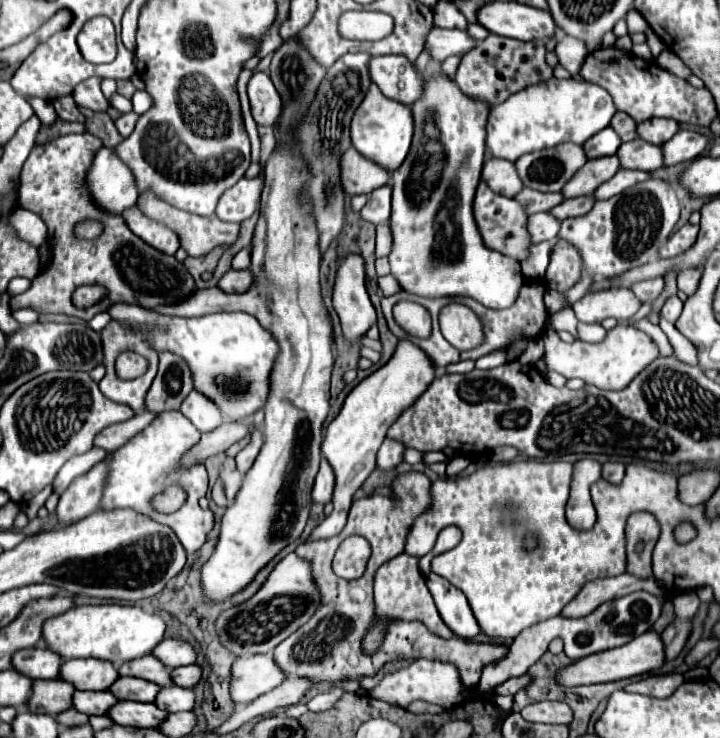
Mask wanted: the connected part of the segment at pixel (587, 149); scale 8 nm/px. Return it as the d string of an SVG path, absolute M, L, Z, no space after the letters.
M612 127L602 129L600 133L596 133L594 137L590 137L582 147L588 159L598 159L598 157L606 157L606 155L614 155L620 147L620 139L616 135L616 131Z

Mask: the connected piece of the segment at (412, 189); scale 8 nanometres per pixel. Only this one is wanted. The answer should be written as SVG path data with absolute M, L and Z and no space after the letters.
M432 71L426 79L426 89L422 89L422 97L414 101L410 109L414 117L412 147L400 169L392 173L392 275L408 293L416 293L422 297L466 295L490 309L506 309L516 301L524 281L520 263L510 261L510 257L484 247L472 217L472 201L480 183L480 171L486 151L486 119L490 113L488 105L484 101L474 101L472 97L466 97L466 93L462 93L458 85L442 71Z

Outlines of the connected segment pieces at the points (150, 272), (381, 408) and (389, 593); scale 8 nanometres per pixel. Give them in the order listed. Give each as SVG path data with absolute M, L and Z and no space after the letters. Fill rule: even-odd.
M82 133L64 135L44 145L34 145L34 149L30 151L30 157L26 159L20 175L18 205L38 213L46 223L48 237L52 237L48 239L52 247L52 265L32 281L32 287L26 293L10 299L12 311L30 307L38 313L62 313L90 321L92 315L106 311L108 305L118 301L156 307L166 301L176 303L196 289L194 279L180 261L160 253L158 249L136 237L122 217L110 215L92 203L88 191L84 189L84 175L92 163L96 149L100 147L100 139L90 133ZM86 219L100 221L104 225L102 235L98 235L96 239L78 239L74 235L74 227L76 223ZM82 285L102 285L108 293L106 297L102 297L102 301L86 309L78 309L72 303L72 293Z
M398 341L398 347L390 361L376 369L372 375L362 379L346 397L342 411L328 425L326 437L322 441L322 455L328 459L336 473L336 489L334 489L334 511L312 531L308 541L320 541L324 537L338 535L344 525L352 505L354 491L366 481L366 477L376 467L376 453L386 439L388 427L406 411L434 381L434 363L430 357L410 341Z
M400 553L398 557L386 561L378 571L376 571L376 579L374 579L374 603L376 603L376 619L372 623L372 629L368 629L368 633L362 639L362 649L366 655L376 653L376 649L382 645L382 639L386 635L386 627L390 625L390 619L402 619L402 621L420 621L424 623L432 633L436 633L442 639L452 637L454 633L444 625L444 621L438 615L438 609L434 605L434 599L426 587L426 579L418 569L418 559L408 555L408 553Z

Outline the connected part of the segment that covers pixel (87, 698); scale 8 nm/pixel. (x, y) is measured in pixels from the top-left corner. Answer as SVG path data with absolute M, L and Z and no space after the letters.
M76 691L74 693L74 709L86 713L86 715L106 715L106 711L116 703L118 699L110 691Z

